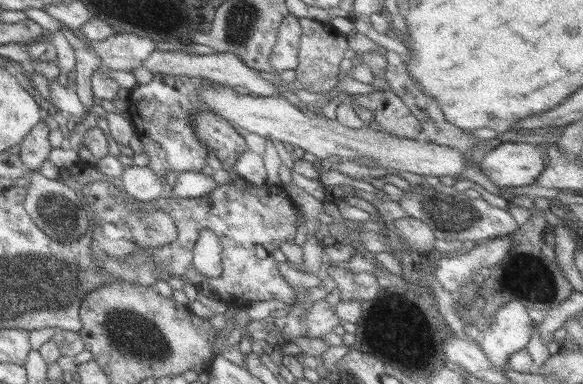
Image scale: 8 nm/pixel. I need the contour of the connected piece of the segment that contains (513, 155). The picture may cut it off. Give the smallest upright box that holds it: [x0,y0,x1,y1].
[479,142,546,188]

